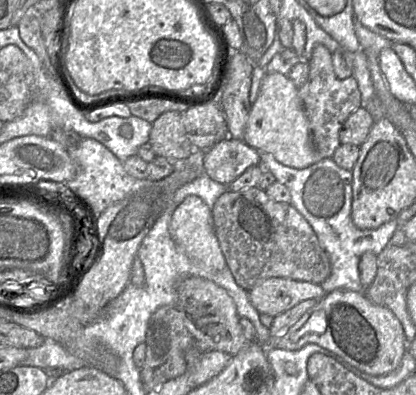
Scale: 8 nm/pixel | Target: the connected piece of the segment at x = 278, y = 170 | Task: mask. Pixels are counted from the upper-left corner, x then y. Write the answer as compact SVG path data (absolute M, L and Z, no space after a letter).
M260 152L261 165L288 188L291 205L308 221L331 262L331 274L322 283L326 293L337 289L365 293L359 274L362 255L372 252L379 255L389 245L399 223L393 219L377 229L362 230L352 221L352 171L339 167L332 157L304 168L296 169L278 162L271 154Z

